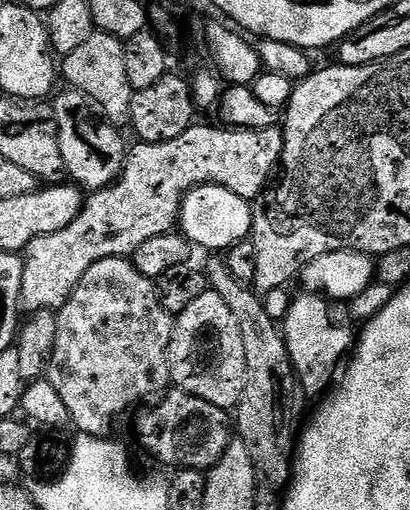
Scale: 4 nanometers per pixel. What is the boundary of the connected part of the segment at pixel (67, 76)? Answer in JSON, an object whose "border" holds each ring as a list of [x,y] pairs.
{"border":[[[98,32],[92,34],[85,44],[62,59],[61,78],[70,89],[79,90],[96,107],[99,105],[103,109],[102,117],[111,125],[123,128],[130,123],[133,91],[125,73],[125,48],[120,39]]]}

